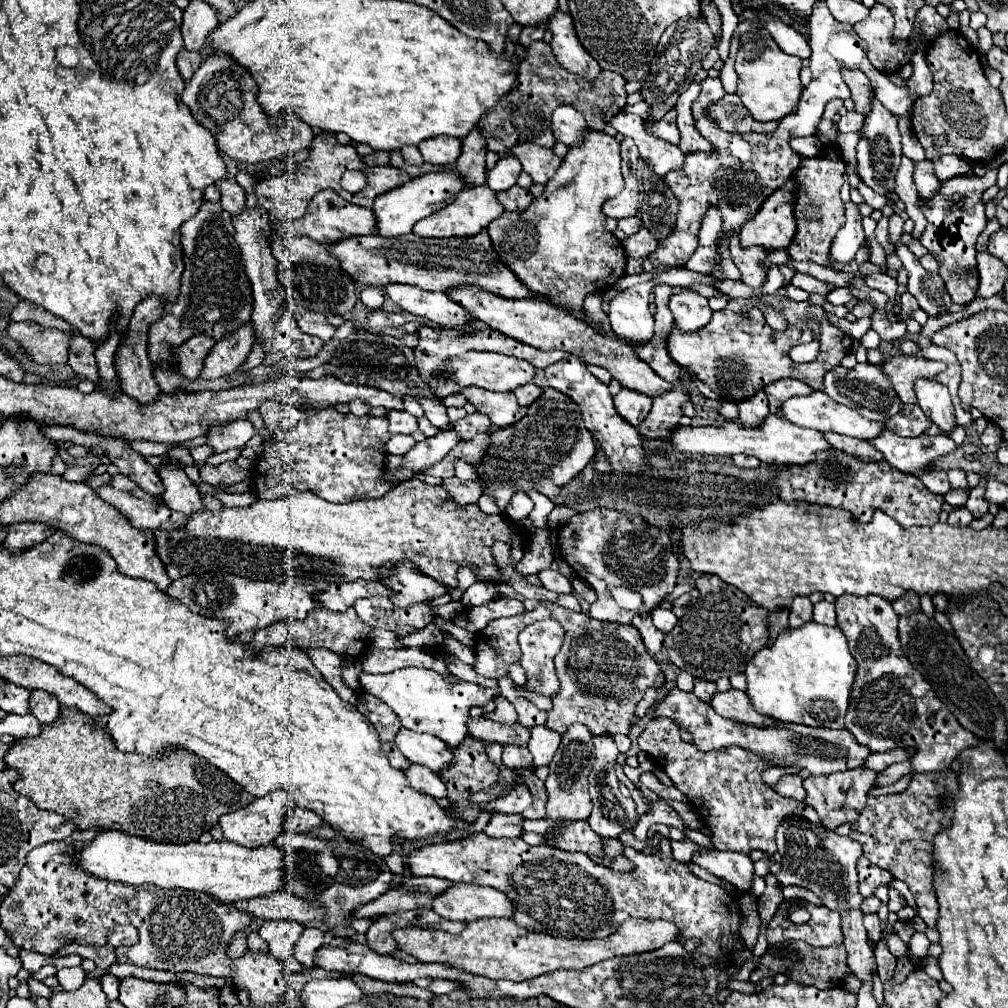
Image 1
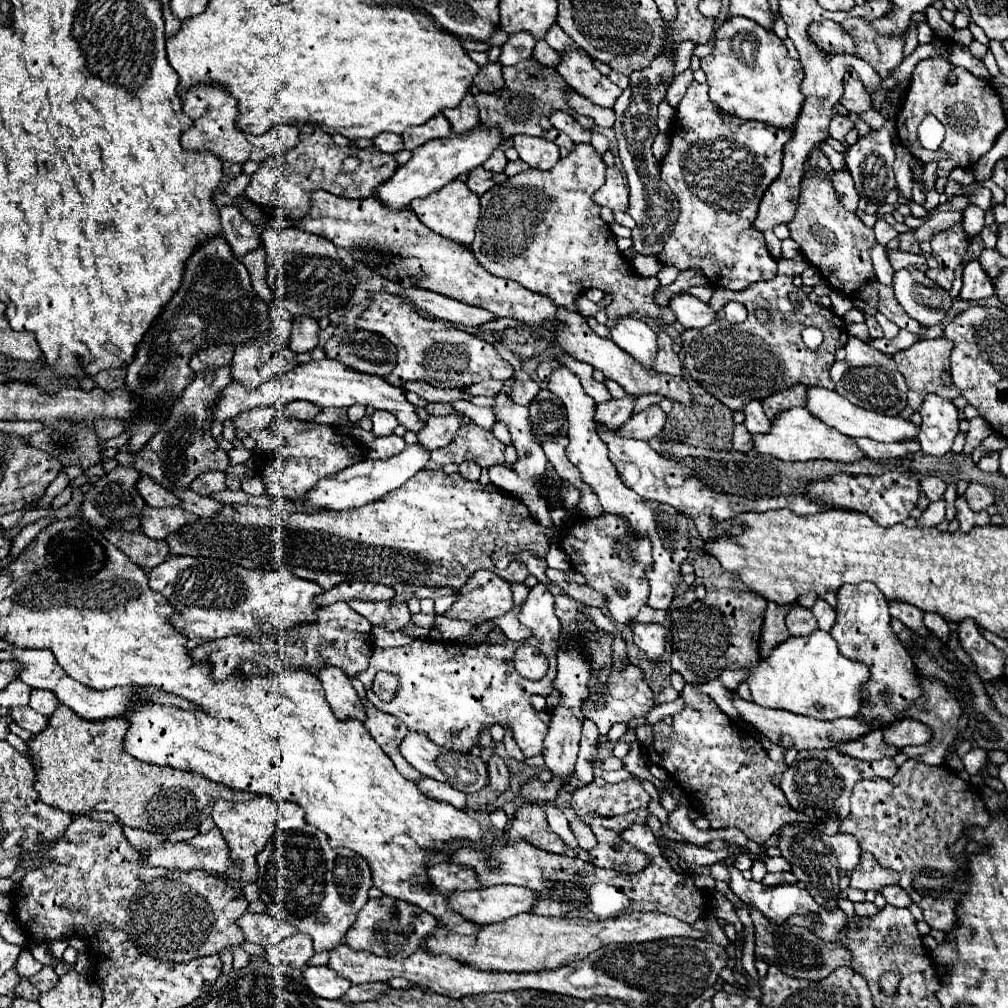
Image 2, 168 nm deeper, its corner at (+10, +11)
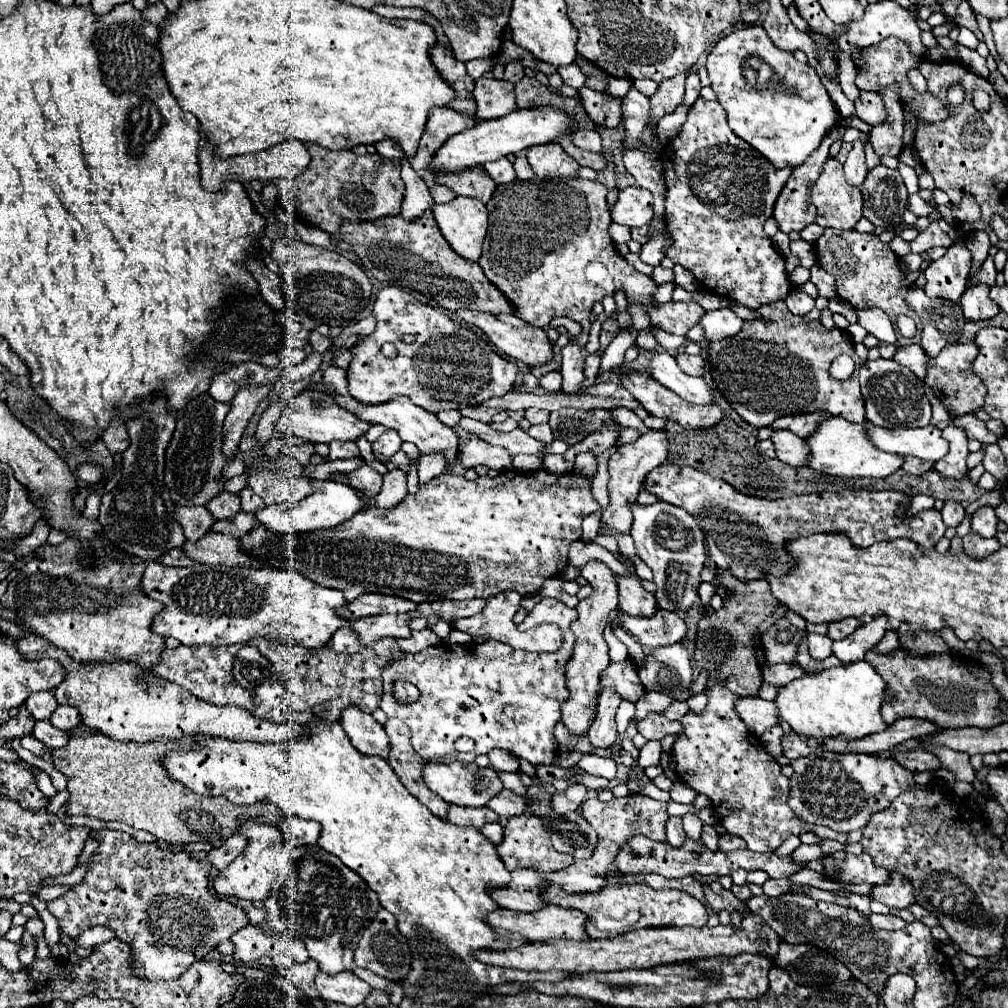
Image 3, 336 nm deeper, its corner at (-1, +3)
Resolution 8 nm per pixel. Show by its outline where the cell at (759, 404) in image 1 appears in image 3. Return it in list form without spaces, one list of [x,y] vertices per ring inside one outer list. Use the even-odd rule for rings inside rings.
[[[774,429],[770,439],[772,439],[774,447],[776,447],[776,457],[782,463],[788,463],[792,467],[806,465],[808,449],[806,449],[806,443],[800,437],[796,437],[794,433],[790,433],[786,429]]]

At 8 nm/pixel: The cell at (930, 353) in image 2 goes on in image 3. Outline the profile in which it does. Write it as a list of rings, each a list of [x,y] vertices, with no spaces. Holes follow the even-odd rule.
[[[954,343],[954,345],[948,345],[946,349],[942,349],[940,355],[928,359],[924,383],[926,383],[926,387],[930,387],[934,391],[934,395],[940,399],[940,403],[946,407],[946,411],[950,415],[958,417],[958,415],[966,415],[966,413],[976,413],[976,409],[980,409],[984,405],[986,387],[972,371],[972,361],[976,359],[976,355],[978,355],[976,343]]]

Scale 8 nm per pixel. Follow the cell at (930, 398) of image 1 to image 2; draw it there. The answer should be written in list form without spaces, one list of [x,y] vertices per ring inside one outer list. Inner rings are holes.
[[[933,395],[933,397],[927,397],[927,401],[923,401],[923,407],[919,413],[923,417],[921,433],[917,437],[921,443],[921,451],[931,457],[947,455],[959,431],[957,407],[951,401]]]

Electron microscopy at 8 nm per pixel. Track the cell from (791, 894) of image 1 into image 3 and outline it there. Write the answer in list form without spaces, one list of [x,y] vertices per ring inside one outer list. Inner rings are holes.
[[[768,879],[762,885],[762,889],[764,889],[764,895],[768,895],[768,897],[780,897],[780,895],[792,891],[792,883],[788,879]]]

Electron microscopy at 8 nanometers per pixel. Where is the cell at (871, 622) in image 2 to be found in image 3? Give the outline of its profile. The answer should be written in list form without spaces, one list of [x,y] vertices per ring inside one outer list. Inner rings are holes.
[[[874,617],[870,623],[860,625],[852,635],[848,635],[842,641],[834,641],[832,653],[840,659],[840,663],[854,663],[864,659],[866,651],[878,645],[878,641],[884,637],[888,625],[888,617]]]

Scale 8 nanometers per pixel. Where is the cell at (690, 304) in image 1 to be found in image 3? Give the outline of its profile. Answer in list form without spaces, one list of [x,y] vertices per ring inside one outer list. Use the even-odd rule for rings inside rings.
[[[716,309],[706,311],[700,319],[700,325],[708,341],[720,341],[736,335],[742,329],[742,319],[736,317],[730,309]]]

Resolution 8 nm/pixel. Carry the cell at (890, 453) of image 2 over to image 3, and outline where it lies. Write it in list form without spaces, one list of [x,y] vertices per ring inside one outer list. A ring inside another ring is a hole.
[[[904,457],[902,469],[908,471],[910,475],[922,475],[928,469],[932,469],[932,465],[934,465],[934,461],[924,461],[924,459],[918,459],[918,457]]]

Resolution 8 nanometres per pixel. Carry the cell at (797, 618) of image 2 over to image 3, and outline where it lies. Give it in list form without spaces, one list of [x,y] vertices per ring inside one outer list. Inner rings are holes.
[[[808,633],[808,649],[810,649],[810,655],[818,661],[826,659],[828,655],[832,655],[832,639],[828,635],[818,635],[818,633]]]

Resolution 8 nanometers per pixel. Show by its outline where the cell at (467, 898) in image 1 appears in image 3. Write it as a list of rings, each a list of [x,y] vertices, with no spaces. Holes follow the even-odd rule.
[[[544,905],[538,913],[518,913],[506,907],[498,907],[488,913],[488,923],[496,929],[520,933],[530,941],[550,941],[556,937],[588,939],[584,931],[586,915],[578,909],[566,909],[558,905]]]

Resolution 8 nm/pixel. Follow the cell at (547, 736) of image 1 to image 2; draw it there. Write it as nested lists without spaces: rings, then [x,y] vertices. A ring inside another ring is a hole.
[[[537,583],[521,611],[519,619],[525,627],[537,631],[533,639],[527,641],[503,641],[491,643],[481,641],[477,647],[469,647],[461,641],[433,641],[433,639],[415,639],[405,647],[379,649],[375,647],[369,659],[369,669],[359,675],[359,681],[367,689],[367,699],[389,715],[403,719],[409,731],[425,733],[433,743],[467,753],[473,745],[479,743],[479,733],[491,729],[493,725],[501,725],[513,733],[513,739],[525,753],[525,757],[535,757],[543,749],[543,739],[547,735],[547,727],[539,719],[537,711],[531,705],[531,695],[547,697],[553,689],[551,683],[555,679],[555,653],[559,647],[559,619],[555,615],[555,597],[547,591],[545,585]],[[537,627],[537,629],[535,629]],[[521,645],[535,645],[549,659],[549,671],[539,681],[529,681],[521,677],[513,667],[513,653]],[[387,669],[399,675],[399,691],[393,701],[383,703],[373,691],[373,677],[377,671]],[[459,729],[459,737],[451,737],[451,731]]]

